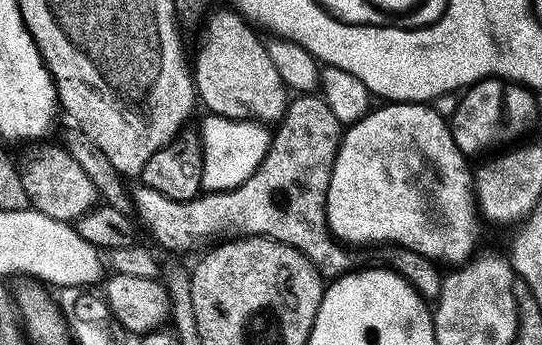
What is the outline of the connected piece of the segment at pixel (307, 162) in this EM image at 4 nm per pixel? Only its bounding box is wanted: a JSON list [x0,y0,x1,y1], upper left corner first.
[131,93,355,281]

